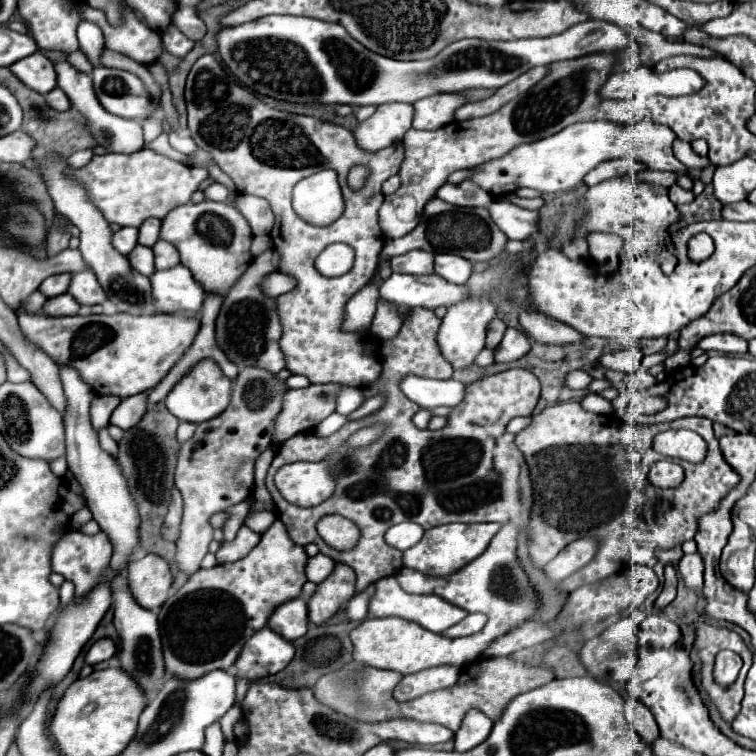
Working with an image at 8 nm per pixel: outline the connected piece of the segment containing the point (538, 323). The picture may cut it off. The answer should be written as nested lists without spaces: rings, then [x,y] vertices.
[[[522,312],[520,324],[524,332],[538,344],[550,344],[550,346],[564,346],[580,342],[584,336],[578,334],[574,328],[556,322],[552,318],[546,318],[540,312]]]

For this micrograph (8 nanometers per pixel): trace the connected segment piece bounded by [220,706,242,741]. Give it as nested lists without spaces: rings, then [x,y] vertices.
[[[234,706],[222,720],[220,720],[220,724],[222,724],[222,732],[224,732],[224,738],[227,741],[235,741],[236,737],[233,732],[234,722],[238,720],[242,716],[242,710],[238,708],[238,706]]]

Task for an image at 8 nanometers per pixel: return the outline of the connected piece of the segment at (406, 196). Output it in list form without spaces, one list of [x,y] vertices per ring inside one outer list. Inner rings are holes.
[[[610,52],[586,54],[576,60],[562,60],[548,66],[546,76],[532,86],[528,92],[510,100],[502,110],[494,114],[472,118],[466,122],[450,122],[440,130],[410,130],[404,134],[406,160],[400,168],[400,188],[384,198],[380,208],[380,228],[390,238],[406,236],[416,228],[424,204],[434,198],[436,190],[446,182],[446,178],[464,168],[478,166],[486,160],[500,158],[514,146],[524,142],[536,142],[546,136],[564,130],[574,122],[584,120],[612,120],[622,124],[634,124],[630,114],[630,104],[626,100],[608,100],[598,96],[598,90],[612,74],[616,58]]]

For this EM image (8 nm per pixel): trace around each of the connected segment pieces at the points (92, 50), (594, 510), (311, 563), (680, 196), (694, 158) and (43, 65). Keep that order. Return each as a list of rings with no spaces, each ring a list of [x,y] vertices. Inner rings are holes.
[[[80,22],[78,42],[80,42],[82,52],[90,58],[92,66],[100,66],[100,56],[102,56],[102,50],[104,50],[102,30],[92,22]]]
[[[558,402],[532,416],[532,424],[516,434],[516,446],[526,458],[534,484],[534,504],[528,522],[528,556],[534,566],[542,568],[544,562],[550,562],[552,556],[578,538],[588,536],[598,540],[596,556],[582,572],[562,582],[564,592],[612,576],[632,544],[670,550],[692,540],[698,516],[712,512],[738,482],[738,474],[722,458],[712,432],[712,420],[708,418],[690,416],[676,418],[674,422],[634,426],[614,416],[584,412],[578,402]],[[670,428],[686,428],[700,434],[708,444],[708,454],[698,464],[674,458],[674,462],[684,468],[686,478],[678,488],[662,490],[648,484],[646,474],[652,462],[664,460],[662,454],[652,450],[652,438]],[[658,498],[670,498],[670,510],[666,510],[658,522],[644,520],[642,510],[646,510],[650,502],[658,502]]]
[[[316,554],[314,558],[308,558],[306,562],[306,578],[310,582],[322,582],[334,568],[334,560],[324,556],[324,554]]]
[[[678,184],[670,186],[668,192],[670,192],[670,200],[672,200],[676,206],[680,206],[680,204],[690,204],[690,202],[694,200],[694,194],[688,192],[688,190],[684,190],[684,188],[680,188]]]
[[[676,138],[674,144],[672,144],[672,150],[674,150],[674,156],[676,156],[686,168],[690,168],[690,170],[692,170],[692,168],[704,170],[706,166],[712,164],[706,156],[698,156],[698,154],[692,150],[690,142],[680,142],[680,140]]]
[[[36,52],[32,56],[26,56],[18,62],[14,62],[10,66],[10,70],[20,82],[30,86],[30,90],[34,90],[34,92],[46,94],[56,86],[54,64],[42,52]]]

